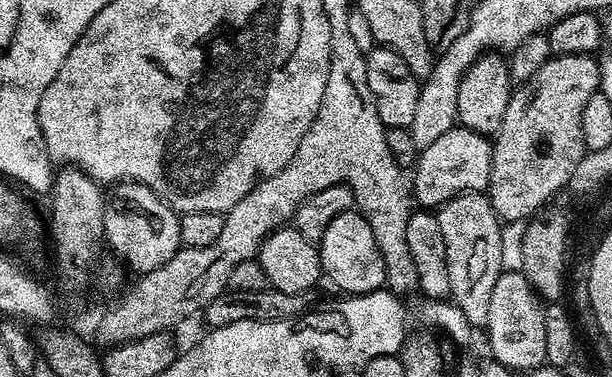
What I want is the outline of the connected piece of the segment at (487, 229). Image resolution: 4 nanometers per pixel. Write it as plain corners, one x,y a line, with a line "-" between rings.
468,192
450,198
448,202
438,207
441,236
445,236
445,256
449,264
449,288
451,289
450,301
462,312
465,320
472,327
486,327
489,316
489,296
493,296
493,284
497,284
499,275
505,269
503,263
503,234
499,231
501,219
491,207
491,200
483,192

